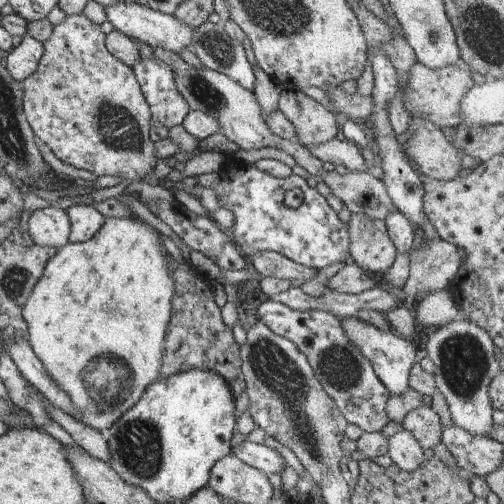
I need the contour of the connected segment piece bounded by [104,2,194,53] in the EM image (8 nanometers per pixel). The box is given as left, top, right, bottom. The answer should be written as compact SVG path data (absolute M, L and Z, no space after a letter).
M117 2L104 7L104 10L107 20L112 23L112 26L118 32L140 43L146 42L154 49L160 47L178 53L180 49L190 48L193 41L193 28L180 22L180 19L177 19L174 15L152 10L149 6L144 6L140 3Z

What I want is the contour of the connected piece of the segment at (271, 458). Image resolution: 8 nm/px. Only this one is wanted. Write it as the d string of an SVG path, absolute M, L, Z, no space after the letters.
M244 441L235 447L231 447L231 453L236 455L243 463L249 464L268 476L282 472L288 464L279 452L266 445L259 445L252 441Z

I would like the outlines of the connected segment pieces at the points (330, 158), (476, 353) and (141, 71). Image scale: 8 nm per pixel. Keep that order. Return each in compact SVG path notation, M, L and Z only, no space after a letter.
M336 138L326 144L317 147L308 147L313 155L316 155L323 163L331 162L337 168L360 171L366 173L369 163L362 157L362 150L356 145Z
M470 319L452 321L434 330L426 342L426 352L436 365L438 390L448 403L453 422L475 435L488 435L493 426L493 404L489 395L492 379L500 372L488 331Z
M141 60L133 66L135 77L141 86L141 91L145 96L146 102L151 110L151 126L156 128L165 126L171 128L176 124L183 124L184 117L191 111L187 103L179 93L173 71L161 60Z

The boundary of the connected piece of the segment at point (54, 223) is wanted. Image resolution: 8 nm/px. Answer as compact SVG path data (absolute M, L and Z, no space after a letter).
M53 204L32 212L28 221L28 233L38 246L57 249L66 246L71 233L71 222L66 210Z

